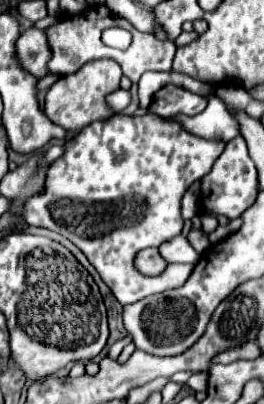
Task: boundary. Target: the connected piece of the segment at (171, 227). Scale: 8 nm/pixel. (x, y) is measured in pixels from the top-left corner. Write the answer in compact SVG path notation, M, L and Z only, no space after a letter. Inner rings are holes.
M113 114L111 120L89 124L77 134L77 138L65 142L65 154L55 160L47 172L45 192L41 196L33 196L25 204L25 220L31 226L49 228L69 238L95 266L101 280L123 306L179 288L179 282L163 282L161 276L151 278L139 274L133 258L139 250L147 246L161 246L165 240L171 240L181 232L181 198L195 180L203 178L211 170L223 148L225 144L201 140L183 130L177 122L169 122L157 114Z

